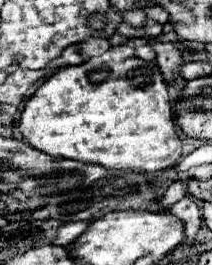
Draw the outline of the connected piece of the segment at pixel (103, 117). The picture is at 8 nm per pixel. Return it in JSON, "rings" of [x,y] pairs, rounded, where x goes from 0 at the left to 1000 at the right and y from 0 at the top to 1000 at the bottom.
{"rings":[[[533,177],[382,245],[278,260],[127,381],[90,487],[118,532],[250,592],[467,615],[505,638],[769,645],[854,600],[788,321],[722,230],[665,230],[618,177]]]}

